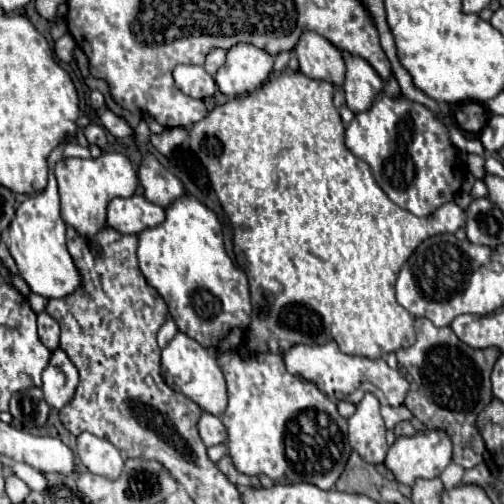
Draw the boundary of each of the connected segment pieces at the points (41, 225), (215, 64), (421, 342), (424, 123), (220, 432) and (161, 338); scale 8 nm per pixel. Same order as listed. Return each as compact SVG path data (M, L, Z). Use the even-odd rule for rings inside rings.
M66 137L50 154L48 159L47 189L39 195L33 195L25 199L9 225L9 253L15 259L19 275L27 281L33 293L43 297L65 297L73 293L81 285L81 275L77 267L73 265L73 259L65 245L65 231L67 225L61 219L59 213L59 193L57 193L57 181L55 181L54 166L63 157L65 145L72 141Z
M215 49L215 51L211 51L209 55L207 55L207 61L205 61L205 71L209 73L209 75L215 75L217 73L217 69L221 67L225 63L225 51L223 49Z
M417 319L415 333L415 345L397 351L399 365L403 365L413 377L413 383L417 383L415 391L409 391L405 405L429 429L445 429L453 441L453 463L471 469L483 461L485 445L479 441L475 419L491 403L489 375L501 353L495 347L471 349L469 345L461 345L451 327L437 329L429 319Z
M381 93L369 111L357 113L347 125L345 145L369 163L377 185L387 197L417 217L431 215L443 203L453 201L465 177L465 165L445 125L427 107L407 97L391 99Z
M201 413L199 421L197 421L197 429L199 429L199 437L203 439L203 443L207 447L213 447L217 443L225 443L225 425L221 425L221 419L211 415L211 413Z
M169 317L167 319L167 323L159 329L159 333L157 333L157 343L159 343L159 347L163 349L173 337L175 337L175 333L177 333L177 327L175 327L175 323L173 323L173 319Z

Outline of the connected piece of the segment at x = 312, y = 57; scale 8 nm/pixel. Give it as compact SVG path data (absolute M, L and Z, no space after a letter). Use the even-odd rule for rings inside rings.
M305 31L295 47L295 53L301 73L311 79L329 81L335 87L343 85L345 61L341 57L341 51L335 49L327 39L313 31Z

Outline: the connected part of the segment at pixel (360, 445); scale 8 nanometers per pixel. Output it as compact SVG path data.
M365 393L355 415L349 419L349 443L367 463L383 463L387 455L389 445L385 441L385 423L373 393Z

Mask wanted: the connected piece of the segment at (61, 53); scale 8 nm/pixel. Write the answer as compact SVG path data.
M65 33L59 41L55 41L55 55L57 55L61 61L69 63L69 61L73 59L73 47L75 47L73 37L71 37L69 33Z

